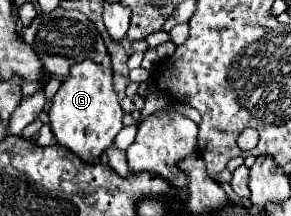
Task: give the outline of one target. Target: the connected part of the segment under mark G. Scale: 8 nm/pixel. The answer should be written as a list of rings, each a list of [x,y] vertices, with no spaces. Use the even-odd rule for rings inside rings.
[[[89,58],[73,64],[69,76],[61,82],[49,110],[51,130],[57,138],[57,144],[69,148],[85,162],[97,162],[105,148],[113,144],[117,132],[123,128],[121,124],[123,110],[119,106],[119,98],[113,88],[111,76],[113,76],[111,66],[107,68]]]

